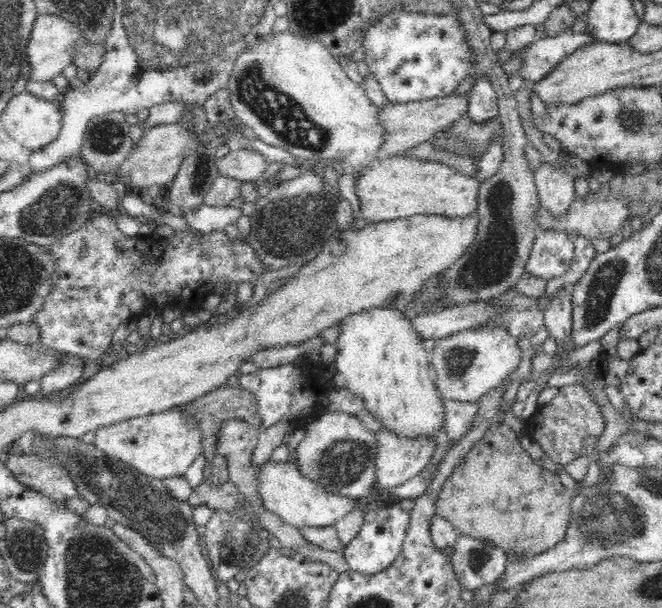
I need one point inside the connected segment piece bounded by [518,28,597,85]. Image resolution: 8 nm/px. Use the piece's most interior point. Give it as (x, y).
(540, 59)

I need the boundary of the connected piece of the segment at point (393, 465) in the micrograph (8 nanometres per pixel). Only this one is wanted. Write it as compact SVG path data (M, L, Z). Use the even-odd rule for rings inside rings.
M384 428L377 432L375 458L377 486L381 489L394 488L420 474L430 464L435 447L432 441L424 437L400 438Z

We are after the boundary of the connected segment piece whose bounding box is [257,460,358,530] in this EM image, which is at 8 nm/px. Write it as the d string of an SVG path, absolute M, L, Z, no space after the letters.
M265 461L259 466L259 488L260 495L264 499L264 507L276 513L284 523L296 528L326 528L333 526L342 520L346 514L353 512L358 500L329 494L321 490L316 482L309 481L302 476L295 464L284 461Z

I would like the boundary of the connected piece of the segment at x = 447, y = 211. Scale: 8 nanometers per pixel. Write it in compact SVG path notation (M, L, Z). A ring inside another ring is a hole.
M405 153L372 162L372 166L359 176L355 194L361 206L360 216L368 224L417 214L463 219L477 212L481 184L474 176L465 176L455 168L434 161L422 161Z

